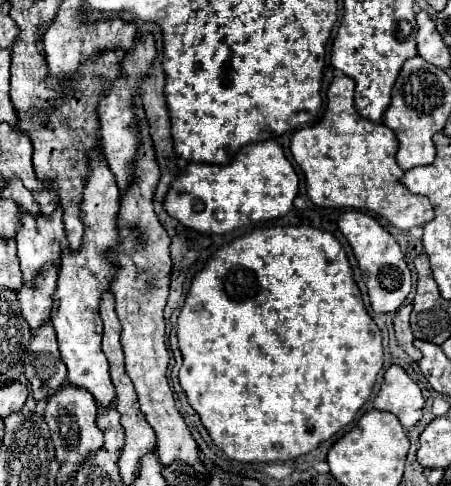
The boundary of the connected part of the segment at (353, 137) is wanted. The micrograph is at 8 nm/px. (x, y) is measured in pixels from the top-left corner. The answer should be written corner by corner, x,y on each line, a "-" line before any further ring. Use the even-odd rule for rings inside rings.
334,77
326,91
326,111
322,119
310,127
296,129
290,139
290,151
294,161
300,165
306,177
306,193
314,205
320,207
338,207
338,209
358,209
358,211
372,211
384,217
390,225
408,231
416,225
424,225
434,217
434,209
426,197
410,193
402,183
404,171
396,163
396,149
398,141
396,135
384,127
382,123
372,123
358,115
354,107
354,81
350,77

